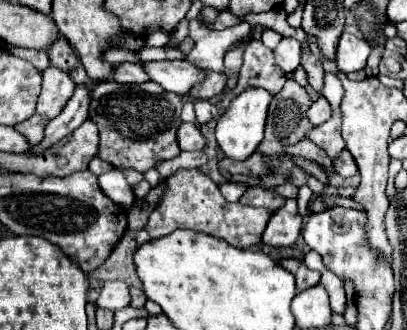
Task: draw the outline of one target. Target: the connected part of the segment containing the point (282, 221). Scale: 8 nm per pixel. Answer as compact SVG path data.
M290 198L268 220L262 242L268 246L292 246L300 236L300 230L302 230L302 216L298 212L296 200Z

